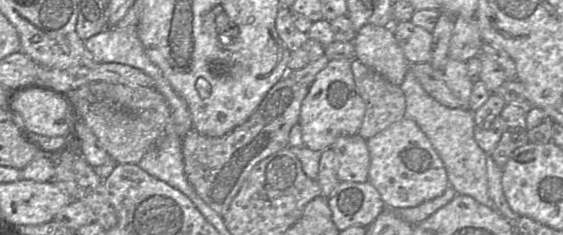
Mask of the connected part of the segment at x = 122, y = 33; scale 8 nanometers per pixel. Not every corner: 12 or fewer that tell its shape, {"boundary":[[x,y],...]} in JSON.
{"boundary":[[137,26],[106,28],[84,40],[97,63],[140,69],[153,87],[164,77]]}

